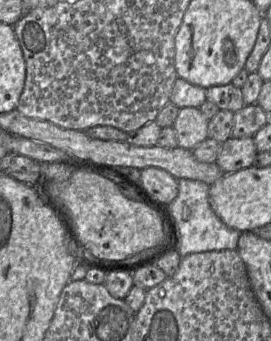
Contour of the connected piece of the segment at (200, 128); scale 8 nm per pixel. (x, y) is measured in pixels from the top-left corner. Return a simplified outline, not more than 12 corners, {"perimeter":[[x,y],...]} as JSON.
{"perimeter":[[179,108],[173,124],[180,148],[193,150],[208,138],[206,116]]}

